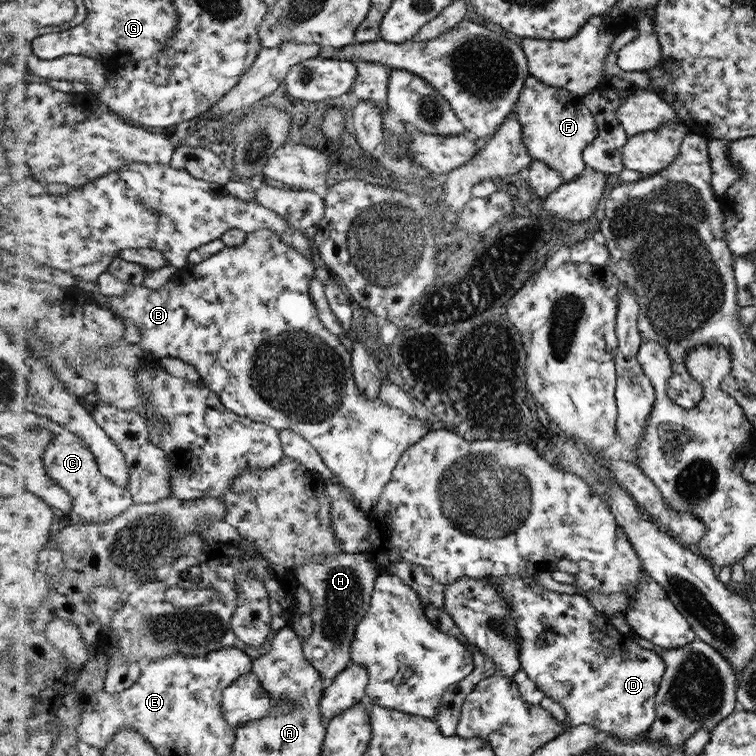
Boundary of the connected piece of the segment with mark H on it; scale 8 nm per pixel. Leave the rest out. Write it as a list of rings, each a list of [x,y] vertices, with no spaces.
[[[362,553],[328,557],[319,563],[302,563],[292,574],[312,597],[310,602],[314,632],[304,640],[304,656],[320,673],[323,686],[348,668],[351,663],[351,642],[358,621],[367,613],[380,566],[370,562]]]

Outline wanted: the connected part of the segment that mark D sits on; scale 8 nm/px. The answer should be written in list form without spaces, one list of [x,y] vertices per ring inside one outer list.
[[[504,575],[499,577],[491,577],[491,580],[495,583],[495,586],[499,587],[499,590],[503,590],[504,599],[508,599],[510,603],[509,610],[511,614],[515,615],[515,625],[518,626],[519,637],[519,658],[522,661],[522,669],[528,675],[528,678],[532,679],[532,682],[536,683],[536,686],[540,690],[544,691],[544,694],[550,698],[553,698],[556,702],[562,705],[562,708],[566,710],[569,721],[573,726],[591,724],[599,727],[604,734],[609,737],[616,737],[619,741],[642,741],[648,737],[648,732],[654,719],[655,713],[655,698],[659,684],[666,670],[665,662],[661,656],[658,656],[652,650],[637,646],[632,632],[622,633],[615,625],[606,618],[602,613],[598,612],[588,598],[582,596],[580,593],[566,594],[560,592],[554,592],[544,588],[533,579],[533,576],[518,576],[518,575]]]

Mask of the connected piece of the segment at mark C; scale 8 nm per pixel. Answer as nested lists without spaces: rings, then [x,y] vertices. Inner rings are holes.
[[[69,428],[58,429],[49,451],[46,459],[47,471],[75,498],[74,512],[87,522],[112,520],[135,505],[136,498],[132,496],[132,490],[128,486],[118,485],[113,478],[104,476],[92,449]]]

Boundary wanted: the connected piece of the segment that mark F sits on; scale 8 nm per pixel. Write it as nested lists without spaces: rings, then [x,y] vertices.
[[[528,76],[525,86],[515,112],[530,156],[557,170],[564,183],[574,180],[586,167],[583,161],[584,148],[597,136],[592,113],[579,96],[563,88],[548,86],[535,76]]]

